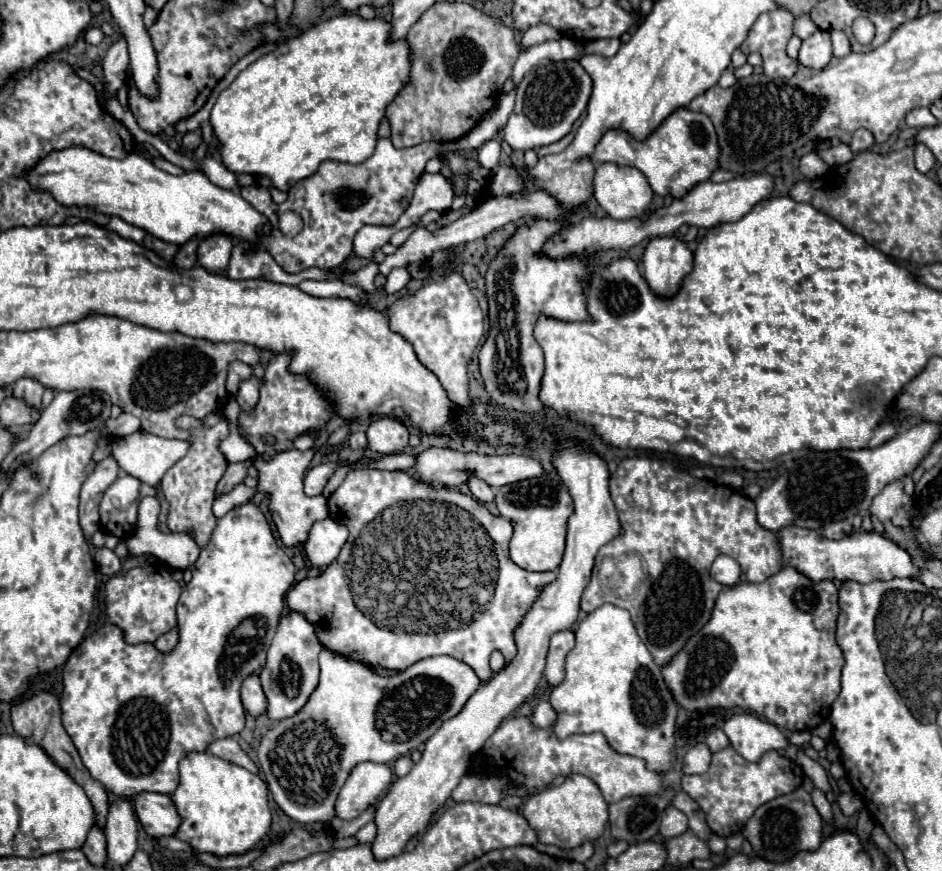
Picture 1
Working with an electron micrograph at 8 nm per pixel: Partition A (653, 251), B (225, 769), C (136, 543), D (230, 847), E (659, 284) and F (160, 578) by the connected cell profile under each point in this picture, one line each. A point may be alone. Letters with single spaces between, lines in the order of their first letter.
A E
B D
C
F

